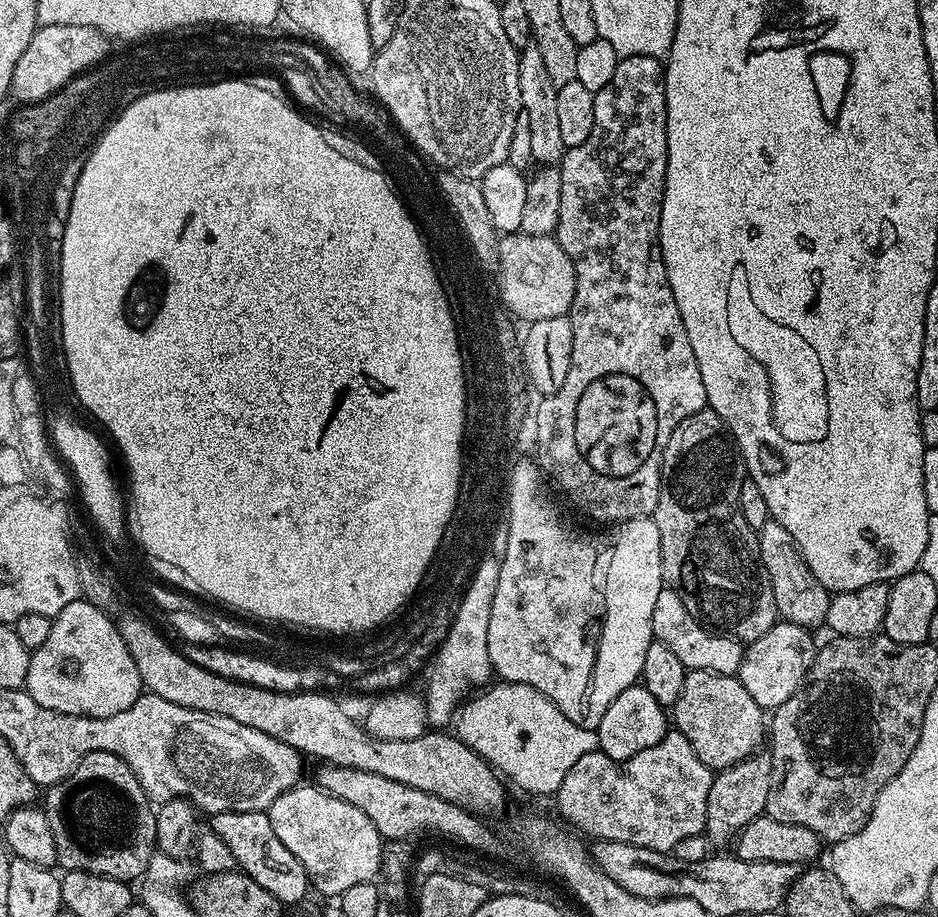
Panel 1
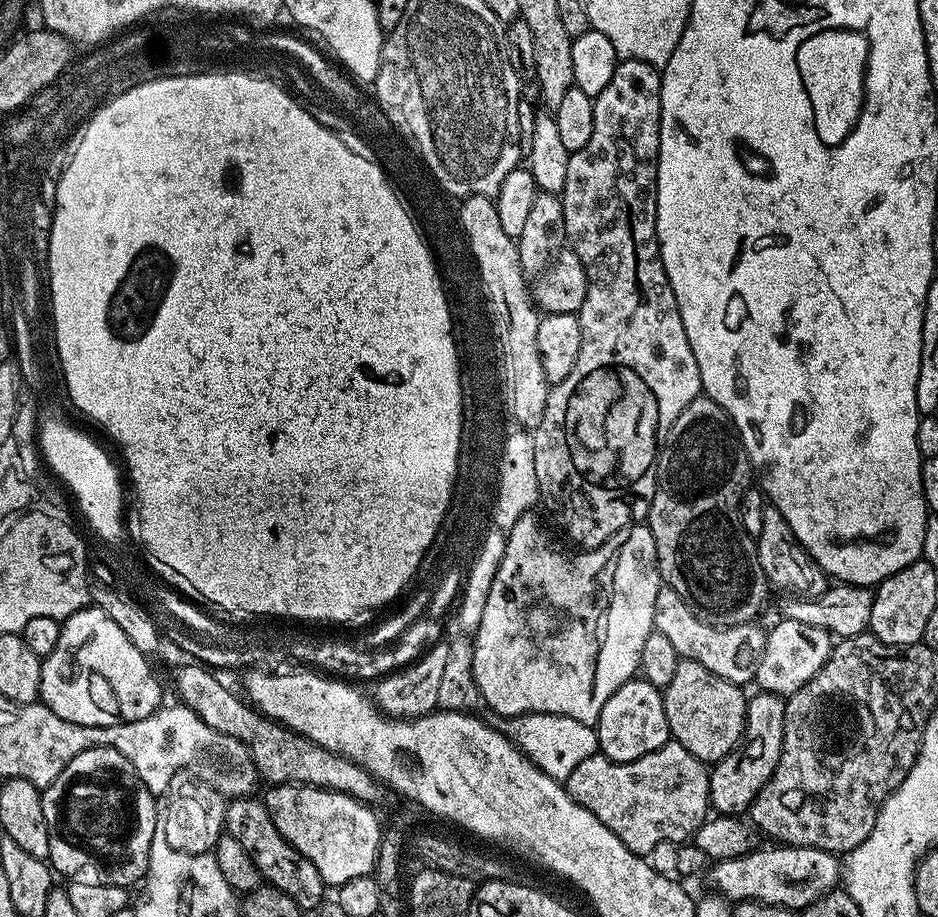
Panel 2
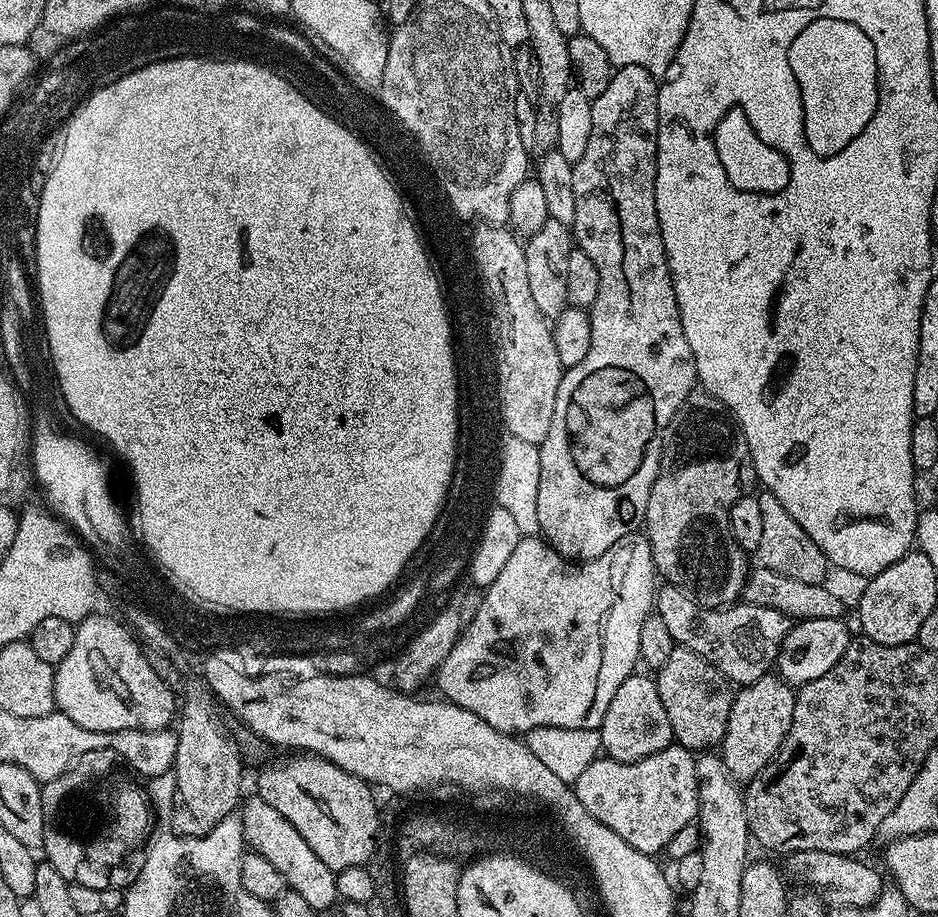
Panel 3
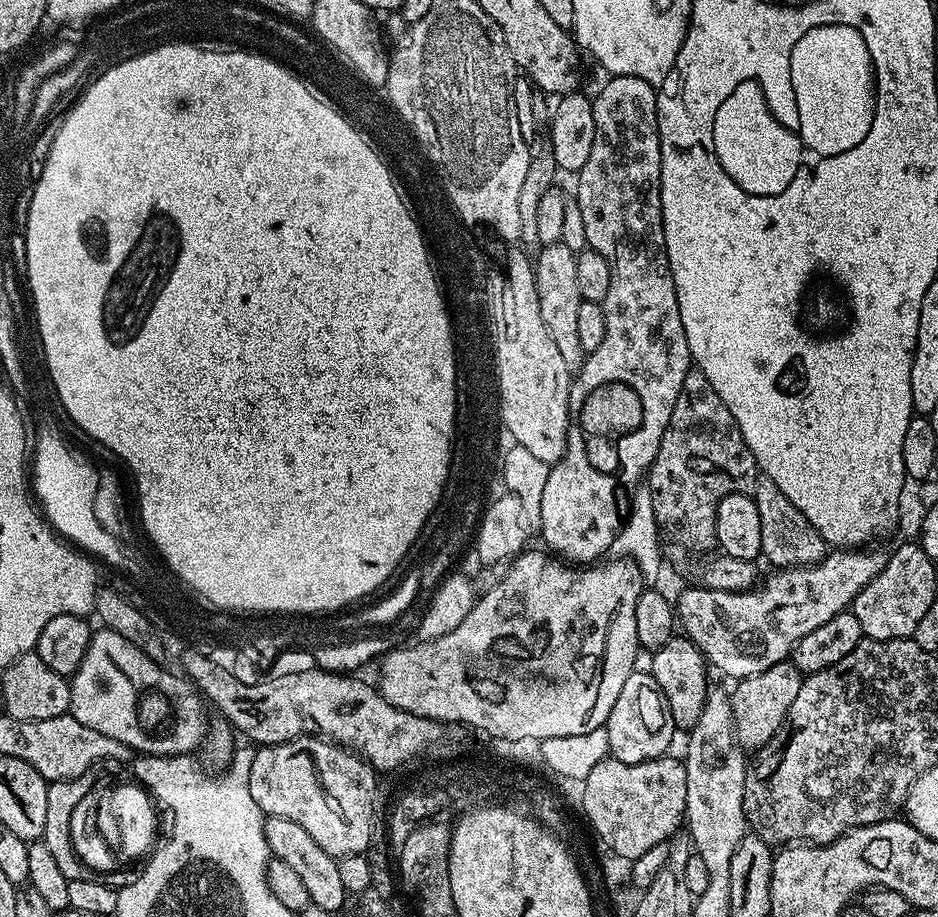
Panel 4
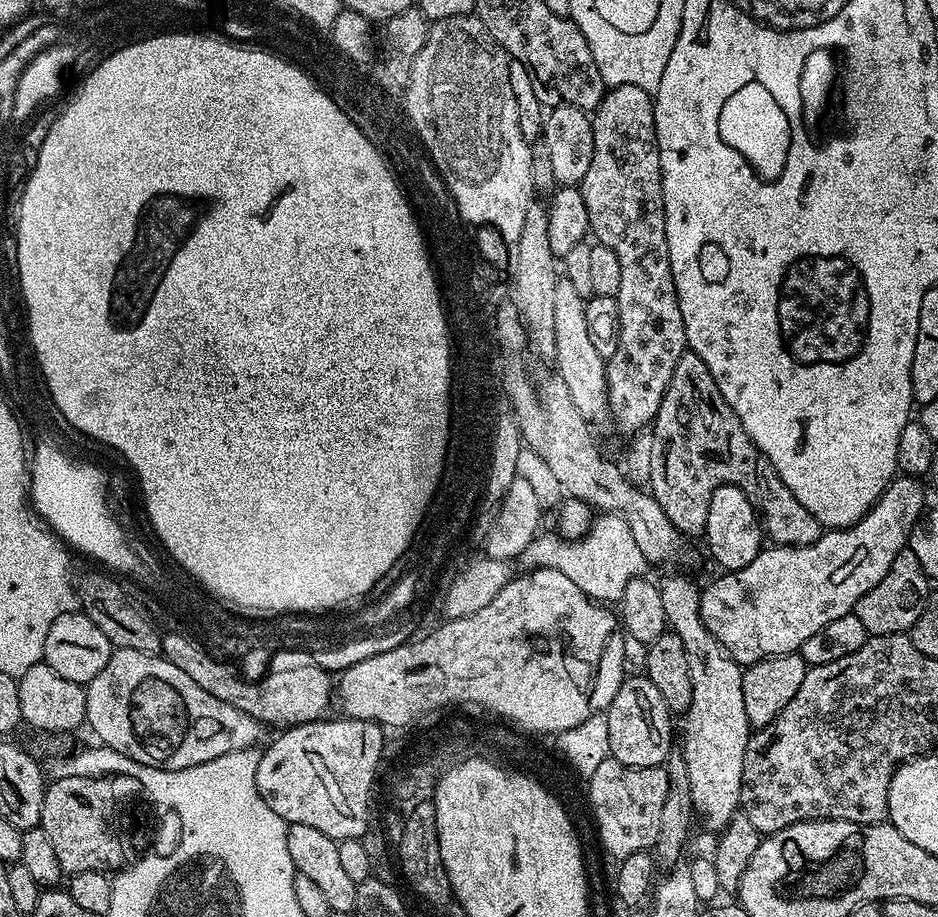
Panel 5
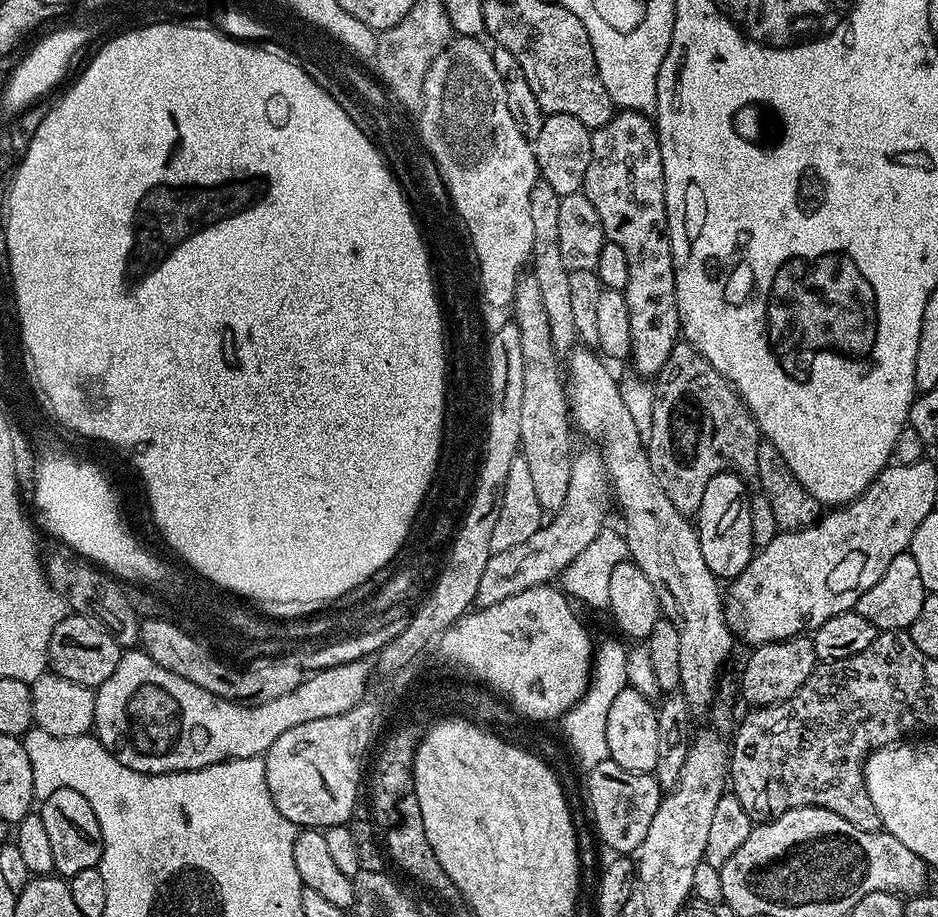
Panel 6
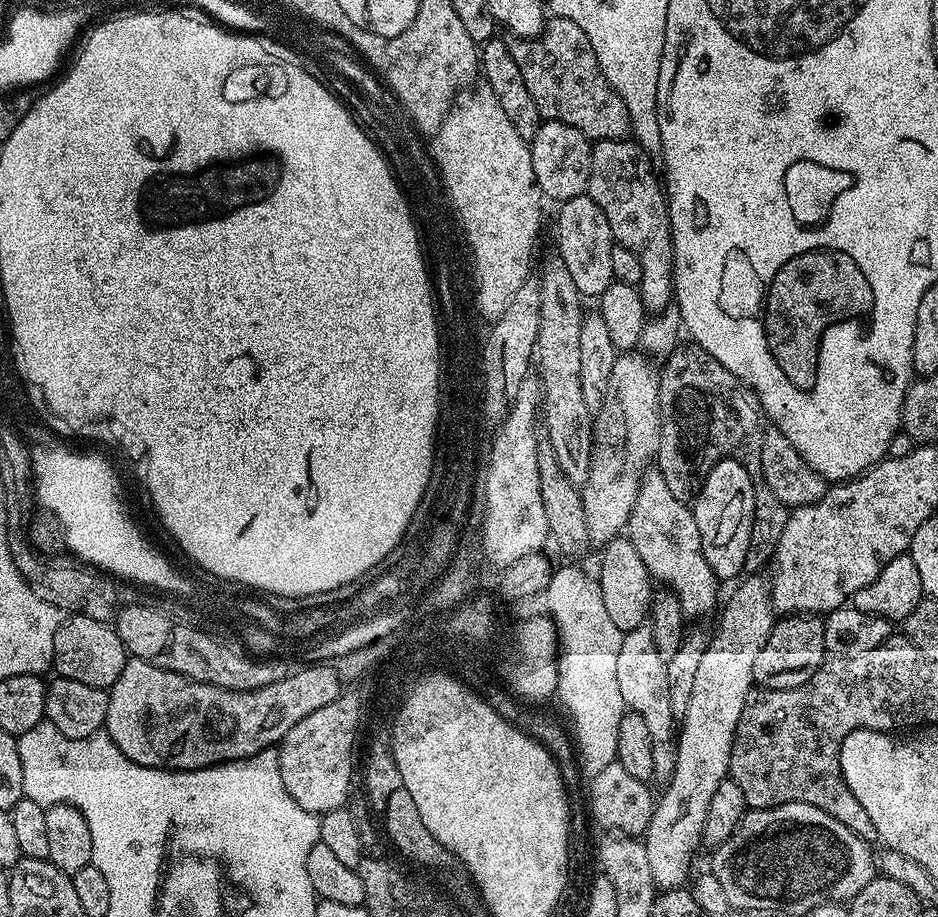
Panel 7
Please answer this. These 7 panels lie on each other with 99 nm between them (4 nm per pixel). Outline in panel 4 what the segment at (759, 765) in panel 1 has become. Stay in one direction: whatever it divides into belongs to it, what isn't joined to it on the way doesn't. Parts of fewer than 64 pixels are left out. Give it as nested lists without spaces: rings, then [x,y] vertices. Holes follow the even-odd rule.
[[[790,662],[775,664],[770,670],[762,670],[762,674],[750,674],[744,680],[735,681],[736,689],[730,692],[732,717],[736,740],[745,753],[755,754],[781,735],[790,706],[794,706],[794,698],[798,698],[803,681],[802,673]]]

